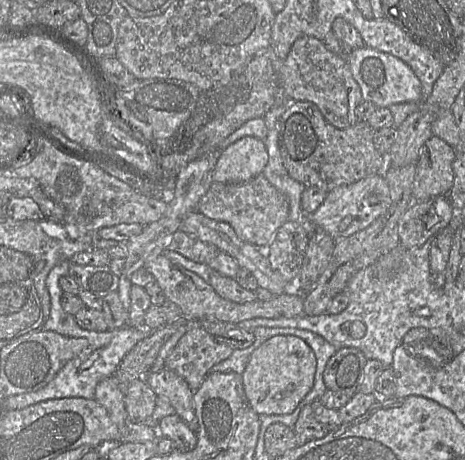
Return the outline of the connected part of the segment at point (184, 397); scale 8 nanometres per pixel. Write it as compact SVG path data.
M163 368L158 372L149 372L145 375L146 382L157 396L168 398L176 414L194 432L198 429L198 420L195 414L193 391L187 382L174 371Z

